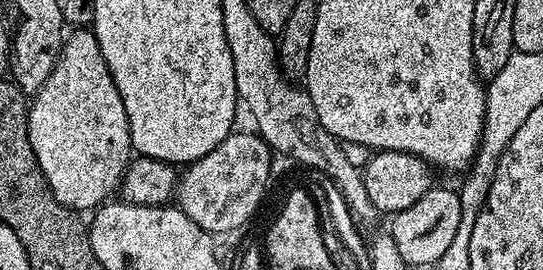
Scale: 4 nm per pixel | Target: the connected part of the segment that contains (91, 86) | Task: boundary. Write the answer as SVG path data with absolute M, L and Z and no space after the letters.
M79 28L64 37L61 56L38 94L40 100L37 100L32 115L32 140L54 191L78 214L100 208L112 197L109 196L112 192L114 195L120 189L134 150L123 98L119 98L119 90L111 78L111 70L107 70L107 62L103 62L103 50L99 50L99 42L92 30Z

